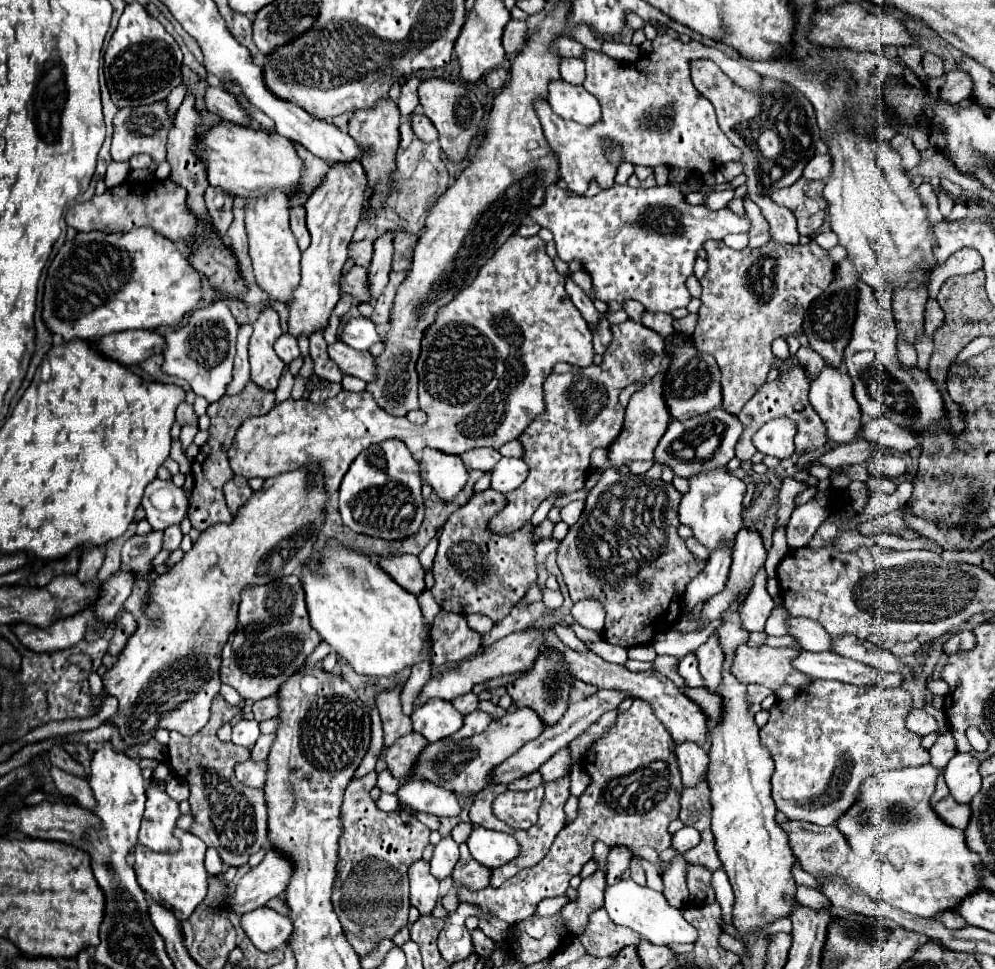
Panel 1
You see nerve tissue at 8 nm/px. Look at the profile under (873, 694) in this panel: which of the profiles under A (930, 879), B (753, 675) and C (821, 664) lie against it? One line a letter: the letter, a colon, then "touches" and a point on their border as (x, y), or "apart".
A: touches (870, 777)
B: touches (806, 686)
C: touches (846, 682)

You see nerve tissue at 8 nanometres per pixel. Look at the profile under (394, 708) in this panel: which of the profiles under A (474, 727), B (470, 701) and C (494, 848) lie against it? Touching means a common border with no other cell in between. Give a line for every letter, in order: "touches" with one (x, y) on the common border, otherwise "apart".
A: apart
B: apart
C: apart

